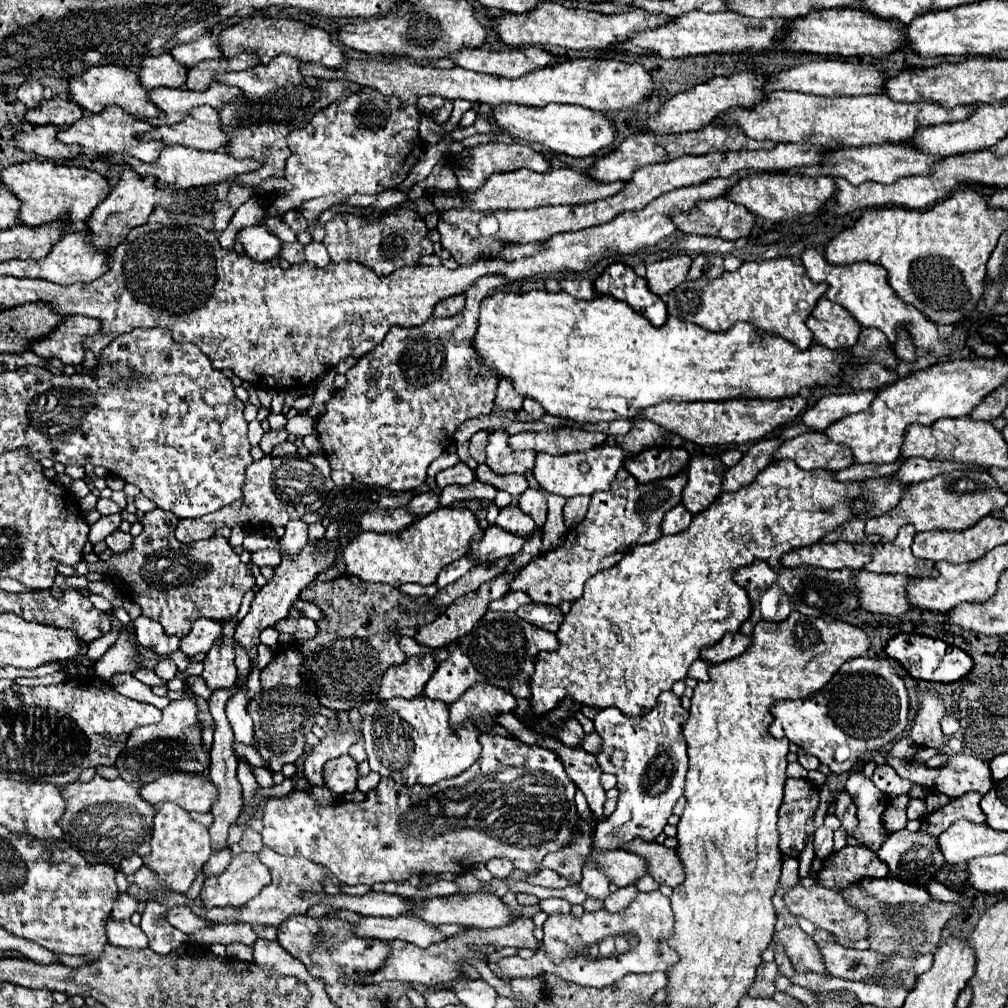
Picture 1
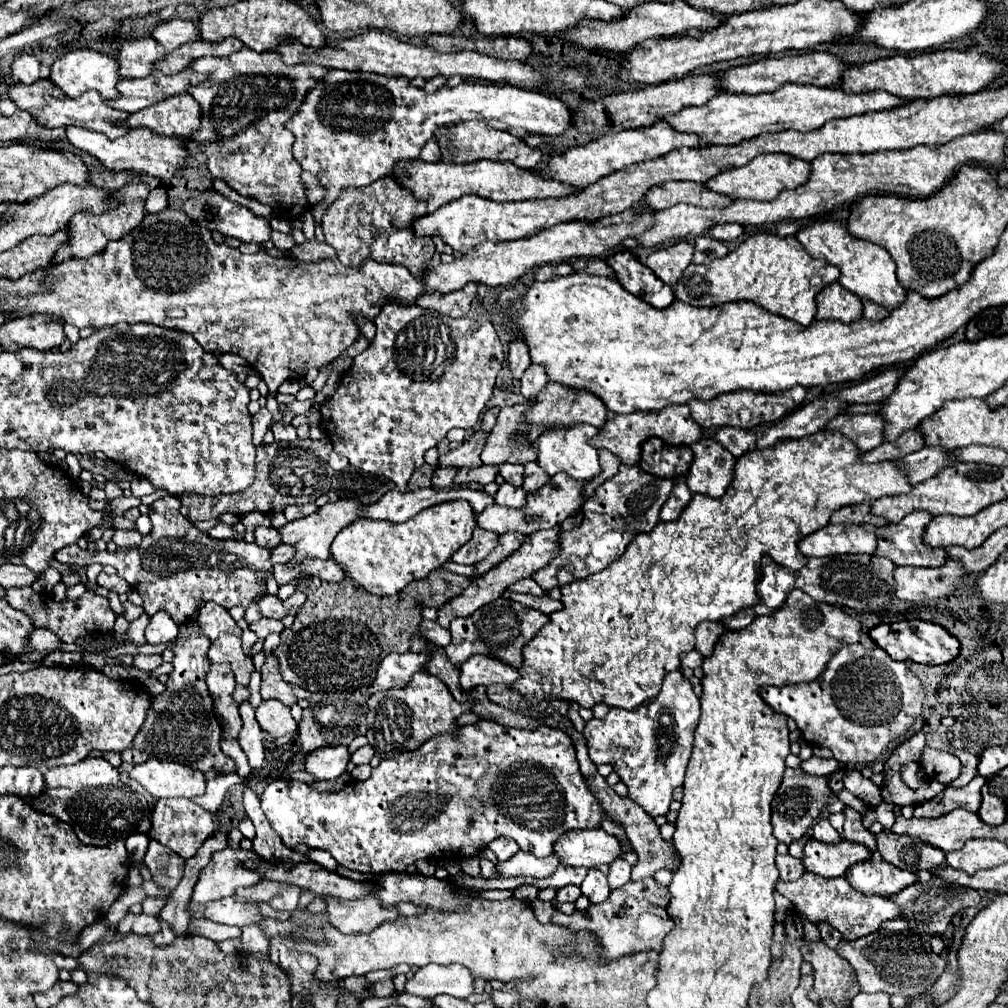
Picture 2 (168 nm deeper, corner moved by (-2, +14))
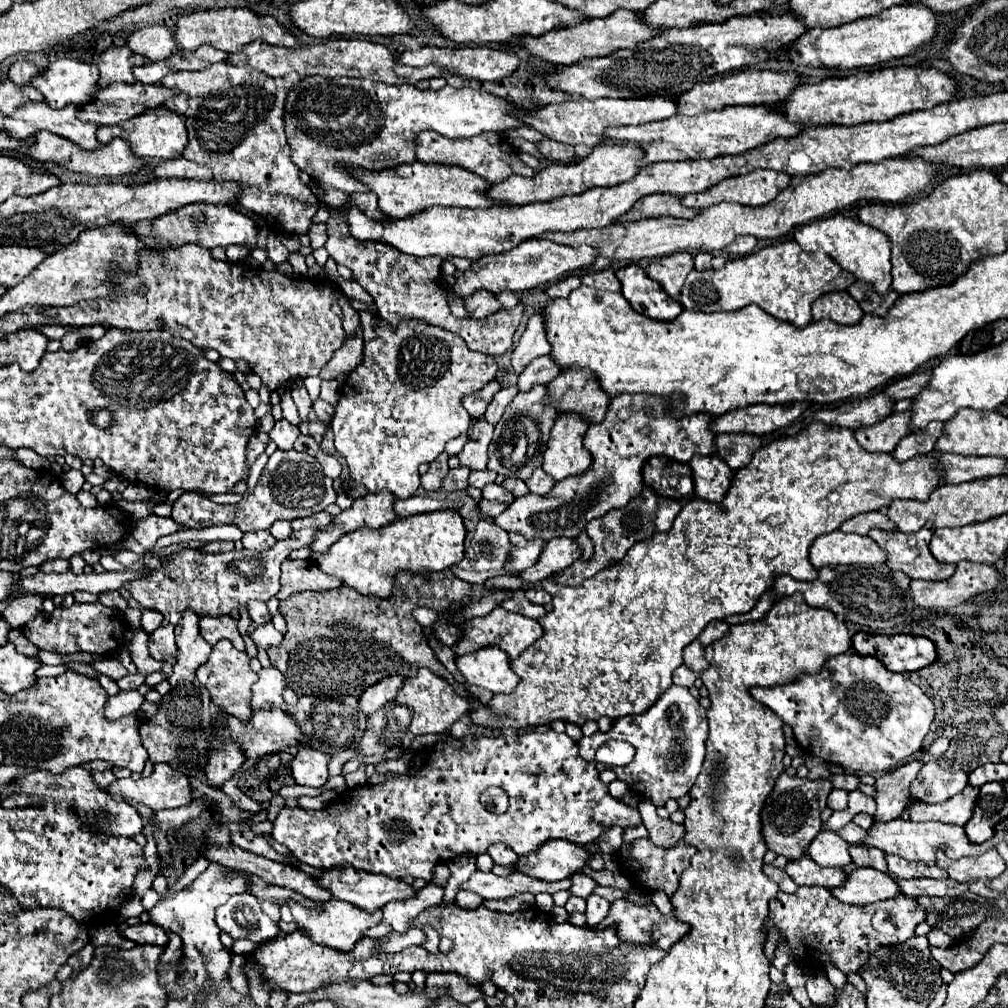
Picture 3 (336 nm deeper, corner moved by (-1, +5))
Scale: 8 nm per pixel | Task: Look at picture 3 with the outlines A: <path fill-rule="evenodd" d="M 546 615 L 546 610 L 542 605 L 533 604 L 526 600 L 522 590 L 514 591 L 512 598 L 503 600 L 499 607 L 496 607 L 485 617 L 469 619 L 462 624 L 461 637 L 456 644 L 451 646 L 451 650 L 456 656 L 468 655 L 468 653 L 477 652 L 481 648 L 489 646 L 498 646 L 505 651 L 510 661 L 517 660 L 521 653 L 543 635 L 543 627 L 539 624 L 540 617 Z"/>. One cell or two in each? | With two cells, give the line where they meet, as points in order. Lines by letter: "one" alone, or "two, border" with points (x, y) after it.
A: two, border (499, 606), (518, 612), (537, 620)

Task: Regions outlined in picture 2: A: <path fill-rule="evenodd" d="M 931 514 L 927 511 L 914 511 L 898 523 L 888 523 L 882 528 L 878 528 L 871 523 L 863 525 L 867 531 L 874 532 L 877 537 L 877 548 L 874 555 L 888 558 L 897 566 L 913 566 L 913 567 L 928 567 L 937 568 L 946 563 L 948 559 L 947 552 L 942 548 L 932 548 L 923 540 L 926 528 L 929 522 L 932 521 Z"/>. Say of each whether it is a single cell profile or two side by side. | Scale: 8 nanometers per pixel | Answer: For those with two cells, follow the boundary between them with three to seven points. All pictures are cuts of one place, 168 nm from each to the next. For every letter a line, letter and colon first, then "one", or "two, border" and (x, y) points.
A: one

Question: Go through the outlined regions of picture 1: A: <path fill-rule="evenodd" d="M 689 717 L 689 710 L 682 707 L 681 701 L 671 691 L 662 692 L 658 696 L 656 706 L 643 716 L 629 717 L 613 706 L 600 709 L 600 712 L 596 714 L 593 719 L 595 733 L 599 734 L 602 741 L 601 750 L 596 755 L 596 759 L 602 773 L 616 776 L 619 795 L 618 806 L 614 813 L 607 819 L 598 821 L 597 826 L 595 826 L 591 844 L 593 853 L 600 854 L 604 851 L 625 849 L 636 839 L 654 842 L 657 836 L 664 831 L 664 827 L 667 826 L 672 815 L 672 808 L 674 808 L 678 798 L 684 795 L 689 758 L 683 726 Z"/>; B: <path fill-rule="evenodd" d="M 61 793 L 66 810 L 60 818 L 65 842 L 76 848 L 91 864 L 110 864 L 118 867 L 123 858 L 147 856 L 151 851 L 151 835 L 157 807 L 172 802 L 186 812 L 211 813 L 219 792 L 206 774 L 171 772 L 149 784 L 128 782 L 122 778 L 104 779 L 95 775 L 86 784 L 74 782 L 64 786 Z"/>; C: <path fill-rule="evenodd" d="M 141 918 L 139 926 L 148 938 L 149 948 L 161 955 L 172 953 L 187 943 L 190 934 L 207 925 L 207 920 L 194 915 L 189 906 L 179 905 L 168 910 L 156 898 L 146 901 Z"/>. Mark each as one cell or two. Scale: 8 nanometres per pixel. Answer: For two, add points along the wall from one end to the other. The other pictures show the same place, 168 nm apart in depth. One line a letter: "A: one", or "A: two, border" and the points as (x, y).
A: one
B: two, border (142, 784), (139, 788), (139, 794), (156, 807)
C: two, border (167, 909), (166, 919), (188, 935)

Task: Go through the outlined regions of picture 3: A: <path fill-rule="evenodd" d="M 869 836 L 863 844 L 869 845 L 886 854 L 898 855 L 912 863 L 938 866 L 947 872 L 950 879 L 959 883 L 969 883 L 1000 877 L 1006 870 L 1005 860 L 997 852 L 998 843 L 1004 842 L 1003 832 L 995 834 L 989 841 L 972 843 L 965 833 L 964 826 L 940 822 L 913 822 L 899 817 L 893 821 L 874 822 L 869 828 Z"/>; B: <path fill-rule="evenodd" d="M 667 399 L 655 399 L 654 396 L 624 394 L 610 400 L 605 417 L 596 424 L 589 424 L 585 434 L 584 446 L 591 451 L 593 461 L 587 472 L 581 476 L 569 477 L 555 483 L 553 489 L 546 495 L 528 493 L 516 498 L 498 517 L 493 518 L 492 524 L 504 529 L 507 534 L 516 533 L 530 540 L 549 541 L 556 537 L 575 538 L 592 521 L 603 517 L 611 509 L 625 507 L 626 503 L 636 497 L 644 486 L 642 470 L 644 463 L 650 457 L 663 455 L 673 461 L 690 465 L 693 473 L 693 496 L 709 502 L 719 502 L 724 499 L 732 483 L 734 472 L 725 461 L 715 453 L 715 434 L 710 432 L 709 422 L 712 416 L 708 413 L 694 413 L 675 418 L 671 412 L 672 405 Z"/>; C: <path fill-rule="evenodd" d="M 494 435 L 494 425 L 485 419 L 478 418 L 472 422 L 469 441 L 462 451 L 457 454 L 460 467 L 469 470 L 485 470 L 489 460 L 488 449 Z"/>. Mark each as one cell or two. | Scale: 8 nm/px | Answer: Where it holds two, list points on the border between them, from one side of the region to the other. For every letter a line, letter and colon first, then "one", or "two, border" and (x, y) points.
A: two, border (995, 848), (955, 860), (940, 850), (935, 855), (937, 865)
B: two, border (714, 454), (703, 455), (696, 453), (688, 463)
C: one

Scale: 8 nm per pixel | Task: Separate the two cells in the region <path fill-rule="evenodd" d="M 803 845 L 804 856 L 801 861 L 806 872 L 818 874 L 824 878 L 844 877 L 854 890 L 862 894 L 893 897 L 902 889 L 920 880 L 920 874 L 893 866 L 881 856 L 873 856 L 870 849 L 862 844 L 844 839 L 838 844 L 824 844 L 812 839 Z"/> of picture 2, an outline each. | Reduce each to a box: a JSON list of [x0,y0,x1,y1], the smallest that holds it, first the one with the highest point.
[[801,839,873,878],[843,856,920,897]]

